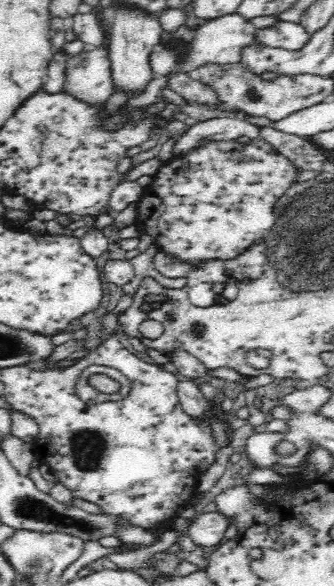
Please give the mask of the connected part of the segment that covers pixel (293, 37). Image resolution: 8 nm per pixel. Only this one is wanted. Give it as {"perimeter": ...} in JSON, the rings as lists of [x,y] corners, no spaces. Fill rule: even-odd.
{"perimeter":[[[278,20],[270,27],[256,29],[256,42],[262,46],[298,51],[308,43],[311,34],[300,24]]]}

